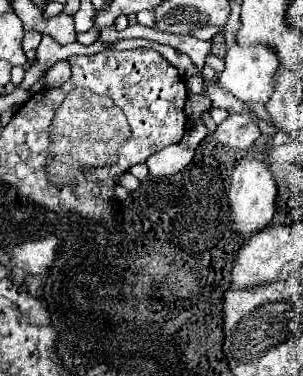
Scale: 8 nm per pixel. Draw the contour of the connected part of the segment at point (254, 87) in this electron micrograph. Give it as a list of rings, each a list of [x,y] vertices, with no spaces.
[[[236,38],[227,50],[225,70],[221,72],[219,82],[223,88],[227,88],[241,102],[267,102],[275,90],[277,66],[279,66],[279,58],[271,46],[267,46],[267,44],[239,46]]]

